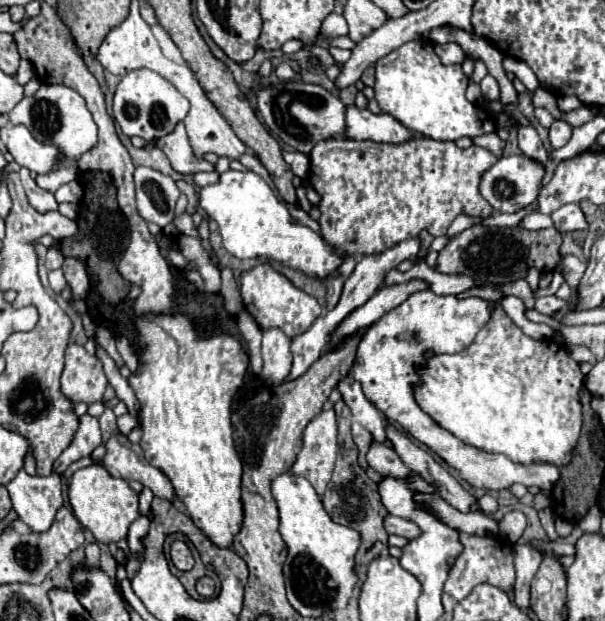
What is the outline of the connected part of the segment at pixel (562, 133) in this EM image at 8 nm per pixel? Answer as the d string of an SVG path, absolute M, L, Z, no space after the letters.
M554 120L550 126L550 144L552 148L562 148L572 136L572 126L566 120Z

